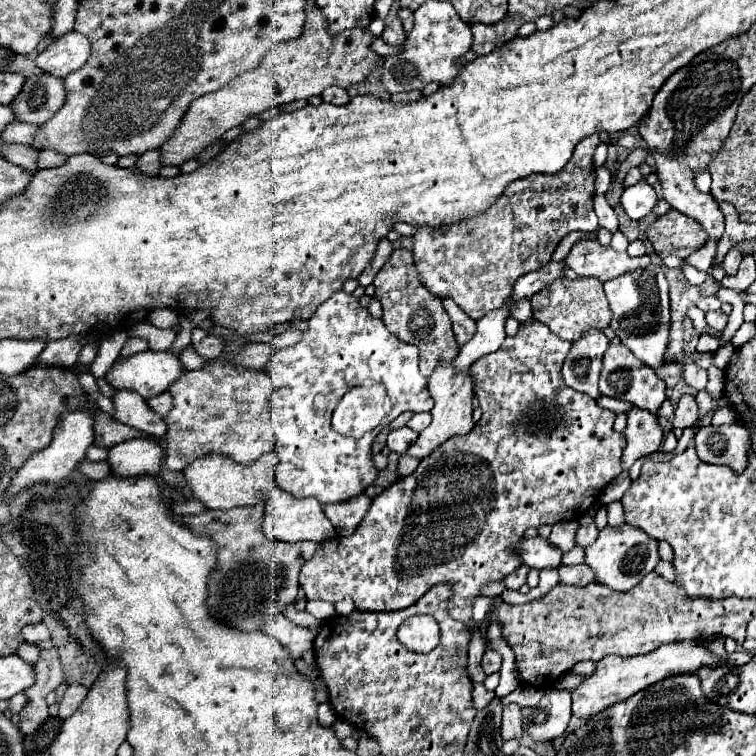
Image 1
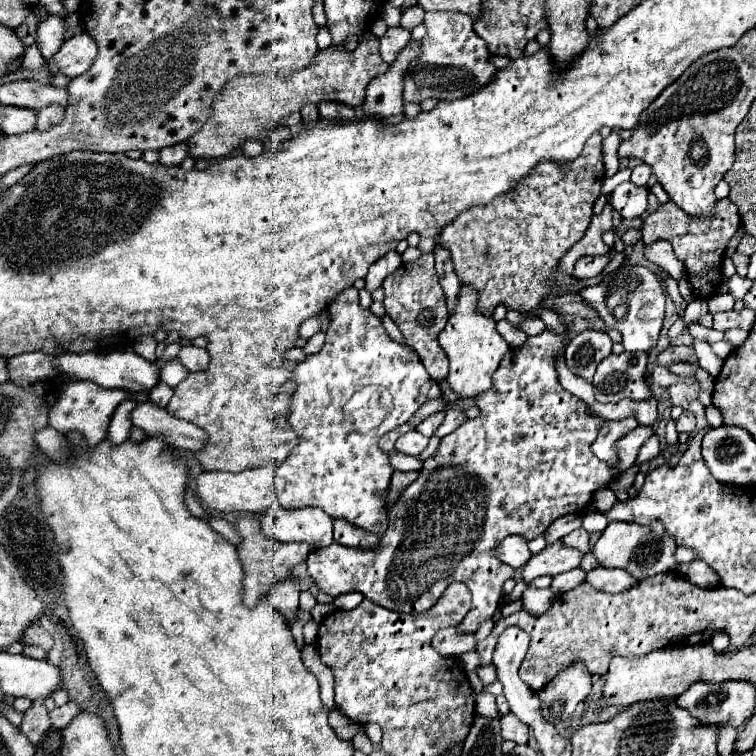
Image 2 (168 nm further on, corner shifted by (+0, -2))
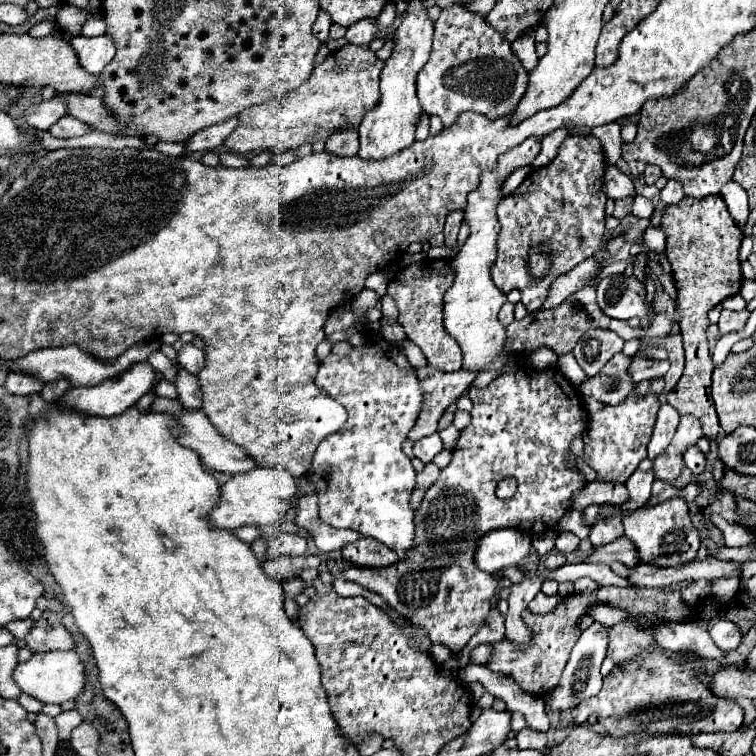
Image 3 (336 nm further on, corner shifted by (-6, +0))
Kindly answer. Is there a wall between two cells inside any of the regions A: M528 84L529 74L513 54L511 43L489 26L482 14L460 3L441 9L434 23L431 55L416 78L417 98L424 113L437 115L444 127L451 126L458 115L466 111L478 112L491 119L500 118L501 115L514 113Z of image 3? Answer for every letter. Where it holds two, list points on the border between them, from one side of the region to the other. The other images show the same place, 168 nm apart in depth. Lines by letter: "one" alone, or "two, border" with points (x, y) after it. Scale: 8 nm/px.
A: one

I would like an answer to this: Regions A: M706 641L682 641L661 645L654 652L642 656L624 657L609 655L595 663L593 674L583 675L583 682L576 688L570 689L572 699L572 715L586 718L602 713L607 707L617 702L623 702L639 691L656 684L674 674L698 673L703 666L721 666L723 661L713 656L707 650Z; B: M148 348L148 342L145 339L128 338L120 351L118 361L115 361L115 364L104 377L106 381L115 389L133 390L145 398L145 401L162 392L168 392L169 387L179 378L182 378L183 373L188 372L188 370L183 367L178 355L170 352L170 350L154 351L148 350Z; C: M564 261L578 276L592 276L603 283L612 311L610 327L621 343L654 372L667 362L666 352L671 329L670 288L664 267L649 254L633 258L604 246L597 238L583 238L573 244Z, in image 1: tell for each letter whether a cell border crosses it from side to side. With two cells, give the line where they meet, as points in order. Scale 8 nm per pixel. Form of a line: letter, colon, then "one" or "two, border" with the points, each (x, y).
A: one
B: two, border (147, 350), (134, 353), (118, 361)
C: two, border (653, 260), (645, 267), (612, 277), (604, 283)

